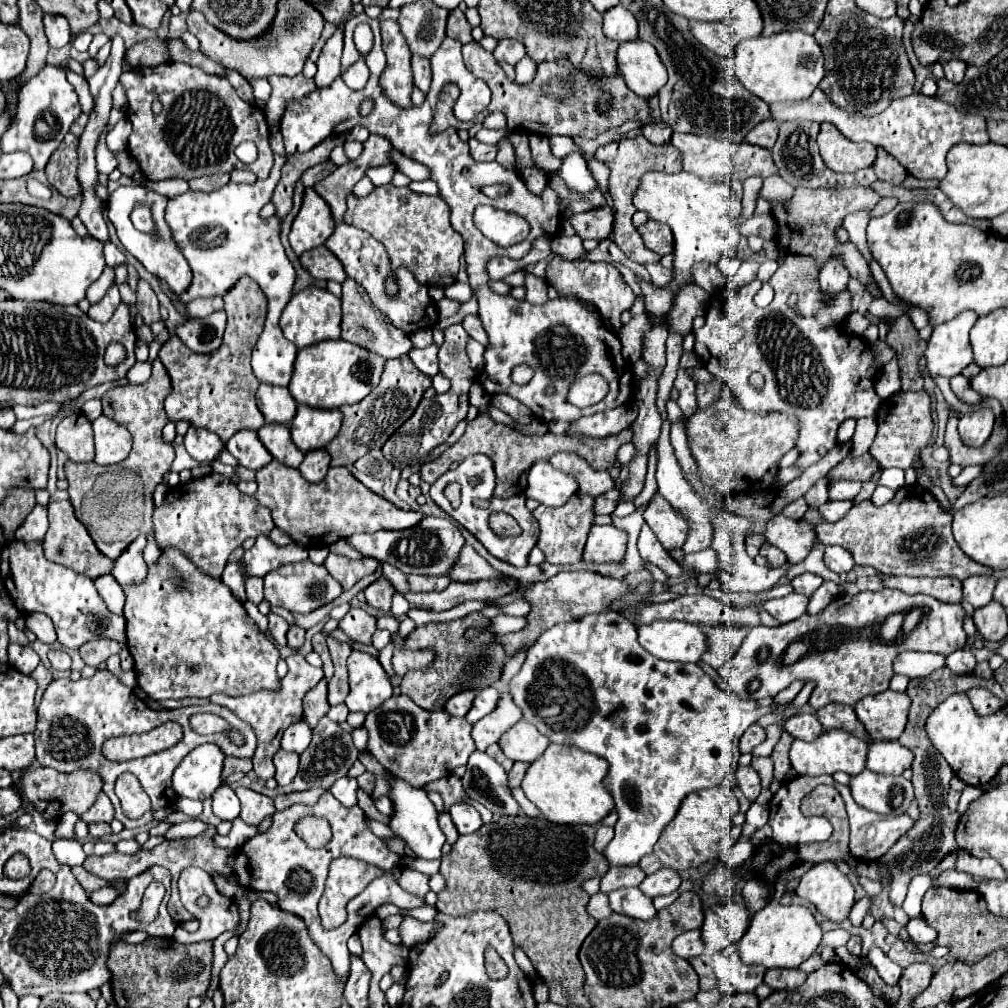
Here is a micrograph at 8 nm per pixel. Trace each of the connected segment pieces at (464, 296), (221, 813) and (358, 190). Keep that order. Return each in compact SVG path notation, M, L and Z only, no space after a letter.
M457 281L457 283L453 283L451 287L445 289L445 295L447 295L449 299L457 299L457 301L465 303L465 301L471 299L471 287L465 285L465 283L459 283L459 281Z
M221 785L213 793L213 813L223 821L233 821L239 815L239 799L231 787Z
M364 176L359 182L357 182L353 188L353 193L359 197L366 196L374 190L375 186L371 180Z

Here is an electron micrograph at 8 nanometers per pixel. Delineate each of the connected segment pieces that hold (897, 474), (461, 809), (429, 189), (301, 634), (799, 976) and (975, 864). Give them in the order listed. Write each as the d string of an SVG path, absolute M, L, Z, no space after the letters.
M899 467L883 469L883 473L881 473L881 477L879 477L877 483L879 483L879 485L887 485L887 487L891 487L893 491L897 491L901 485L905 485L905 481L903 481L903 469L899 469Z
M469 803L455 805L453 811L451 811L451 819L453 819L453 823L455 823L455 827L457 827L457 831L461 835L473 833L473 831L477 831L483 825L479 811L473 805L469 805Z
M413 181L411 185L409 185L413 191L417 191L417 193L427 193L427 195L439 195L439 187L433 183L433 181Z
M291 625L289 633L287 633L287 645L297 651L299 647L303 647L303 641L305 641L305 629L301 629L297 625Z
M767 969L763 983L771 989L795 989L803 985L807 975L801 969Z
M959 851L955 859L955 869L965 871L973 877L983 877L983 879L1005 879L1007 873L995 859L977 859L973 855L967 855L967 851Z

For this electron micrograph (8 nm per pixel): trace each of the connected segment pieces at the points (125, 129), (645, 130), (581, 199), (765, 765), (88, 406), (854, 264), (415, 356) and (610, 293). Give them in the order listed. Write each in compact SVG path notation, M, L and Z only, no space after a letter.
M121 119L113 127L113 131L107 133L107 147L109 147L109 151L125 151L129 135L131 135L131 123L129 123L129 119Z
M645 123L643 127L641 127L641 135L647 139L647 141L651 141L651 143L669 143L669 139L671 139L671 127L667 127L665 123Z
M547 173L547 179L551 183L551 187L555 187L555 191L559 191L561 195L561 203L563 203L563 215L571 215L571 213L585 213L585 211L591 211L591 209L597 209L597 207L605 207L607 205L607 199L603 197L603 193L599 189L595 189L593 193L589 195L577 195L577 193L571 193L565 183L561 181L559 173Z
M753 757L751 766L759 773L763 789L769 788L773 780L773 761L768 757Z
M91 399L86 401L81 412L90 420L93 421L102 415L102 403L99 399Z
M847 187L847 189L797 189L795 197L789 203L775 203L775 219L779 223L777 243L781 247L781 257L785 253L813 255L823 267L827 257L841 255L851 277L859 279L865 287L873 281L871 269L859 249L853 243L839 243L835 239L835 229L841 227L841 221L847 213L857 209L873 209L881 197L871 187Z
M431 345L431 347L425 347L425 349L411 349L409 351L409 357L413 359L415 367L419 371L423 371L425 375L429 377L435 377L439 373L439 367L437 367L437 345Z
M560 256L553 258L546 268L546 280L563 295L577 295L579 299L591 301L603 315L603 321L607 323L607 327L617 333L621 329L621 321L619 315L621 311L629 309L635 301L635 293L631 291L631 287L623 281L623 275L617 271L615 265L611 263L593 263L593 261L567 261Z

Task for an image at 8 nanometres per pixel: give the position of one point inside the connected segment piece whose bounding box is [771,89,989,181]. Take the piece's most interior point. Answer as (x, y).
(918, 131)

